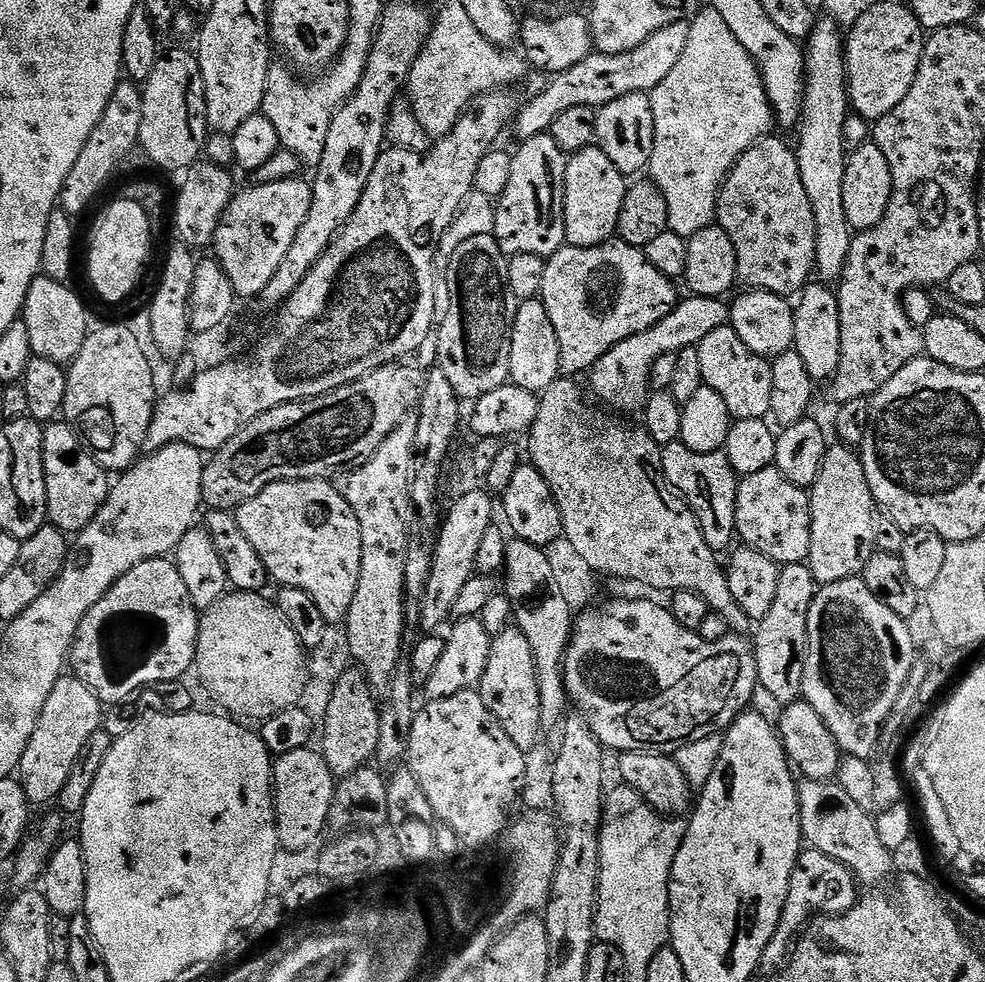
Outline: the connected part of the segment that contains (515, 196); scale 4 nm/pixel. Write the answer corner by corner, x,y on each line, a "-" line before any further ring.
545,130
537,132
536,136
525,139
520,145
521,148
514,152
511,157
511,164
509,166
509,180
505,182
504,192
495,201
494,205
494,219
495,219
495,231
494,235
497,240
501,242
507,242
507,240
521,240
524,246
530,246
526,244
540,244
543,240
548,240
552,236
552,232
560,232
564,226
564,165
566,163
566,152
551,131

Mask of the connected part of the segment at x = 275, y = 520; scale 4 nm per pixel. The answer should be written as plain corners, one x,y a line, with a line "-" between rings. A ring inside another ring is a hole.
304,476
301,480
276,480
266,485
257,496
250,497
240,512
235,513
235,518
265,562
271,567
273,564
276,568
296,572
295,579
312,595
314,602
318,602
324,621
339,625
346,620
359,582
363,544
355,510
339,487
336,489
330,481
315,480
312,476

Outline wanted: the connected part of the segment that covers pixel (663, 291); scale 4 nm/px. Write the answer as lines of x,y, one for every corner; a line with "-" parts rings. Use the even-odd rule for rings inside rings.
603,240
585,244
572,242
569,248
558,249
552,257
547,257
543,275
538,280
538,285
544,291
542,299
546,314
550,314
554,334
558,334
561,357
595,357
608,347
613,337
621,331
619,328
623,324
630,323
635,316
640,316
651,308
663,309
673,299
672,288
668,285
671,284
669,277
655,268
643,247
635,248
624,240

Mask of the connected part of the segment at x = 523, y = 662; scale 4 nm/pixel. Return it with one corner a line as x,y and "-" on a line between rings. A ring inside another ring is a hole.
504,626
492,636
484,671
478,677
478,691
506,730
506,734
510,734
512,741
519,747
529,744
528,740
538,738
542,713
534,654
530,650
530,642
526,642
526,634
522,634
519,628

